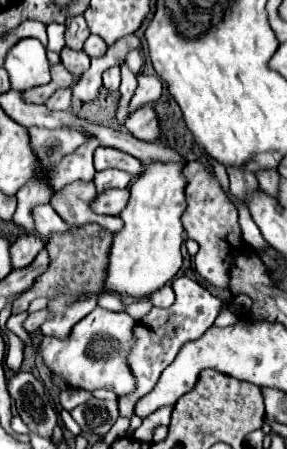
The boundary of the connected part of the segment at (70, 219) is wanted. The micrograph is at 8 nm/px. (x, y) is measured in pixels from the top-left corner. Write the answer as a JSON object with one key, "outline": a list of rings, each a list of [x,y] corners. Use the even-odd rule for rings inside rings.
{"outline":[[[94,182],[90,184],[70,184],[62,196],[52,196],[50,204],[56,208],[60,218],[68,226],[84,226],[84,224],[100,224],[102,228],[118,234],[124,222],[118,216],[105,216],[92,212],[92,202],[96,198]]]}

